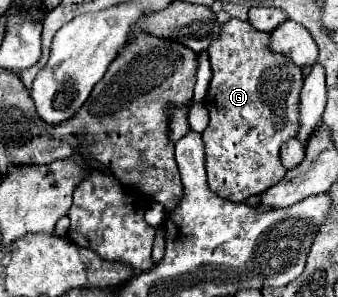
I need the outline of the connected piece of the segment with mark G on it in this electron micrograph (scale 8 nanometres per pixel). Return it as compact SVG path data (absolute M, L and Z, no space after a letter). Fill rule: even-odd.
M230 19L222 25L218 39L208 47L212 81L204 97L204 105L210 111L208 129L202 133L206 145L206 175L208 187L222 199L244 201L252 195L260 195L268 187L276 185L286 169L280 163L278 151L284 141L296 135L298 123L298 95L304 83L302 69L288 61L284 55L274 55L268 49L268 35L256 31L248 21Z

